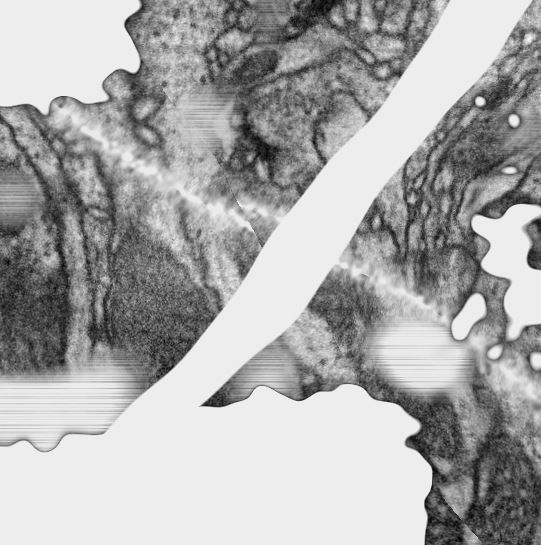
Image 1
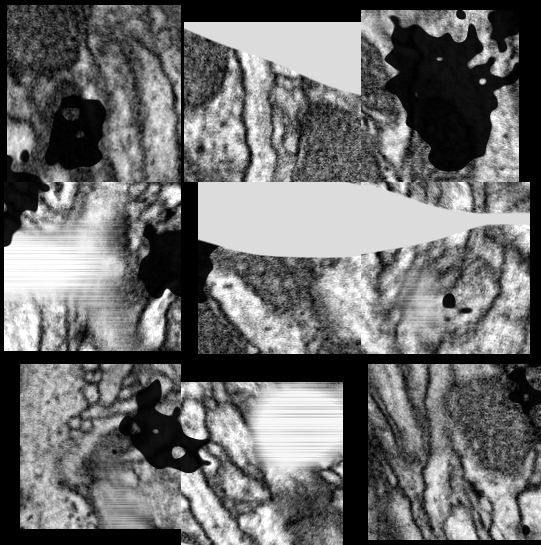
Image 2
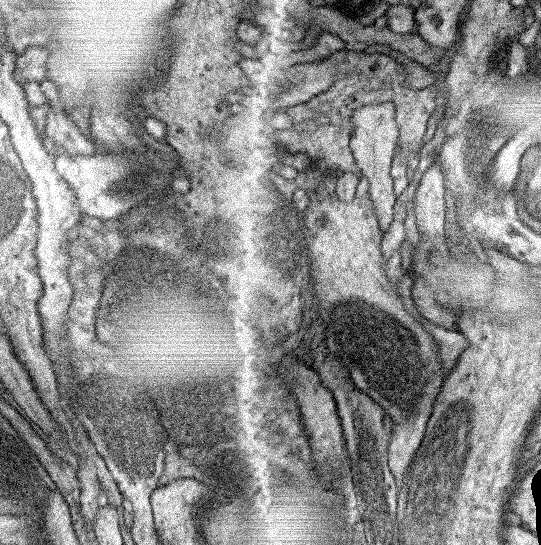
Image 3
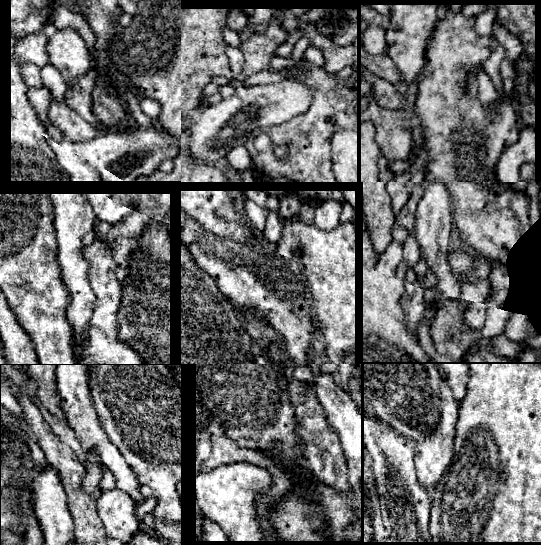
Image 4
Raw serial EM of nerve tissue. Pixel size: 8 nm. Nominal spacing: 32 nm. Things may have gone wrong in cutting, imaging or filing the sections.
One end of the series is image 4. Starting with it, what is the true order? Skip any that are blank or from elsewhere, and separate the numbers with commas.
4, 3, 2, 1

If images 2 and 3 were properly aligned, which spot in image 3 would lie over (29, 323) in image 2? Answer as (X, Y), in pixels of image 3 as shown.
(388, 137)

